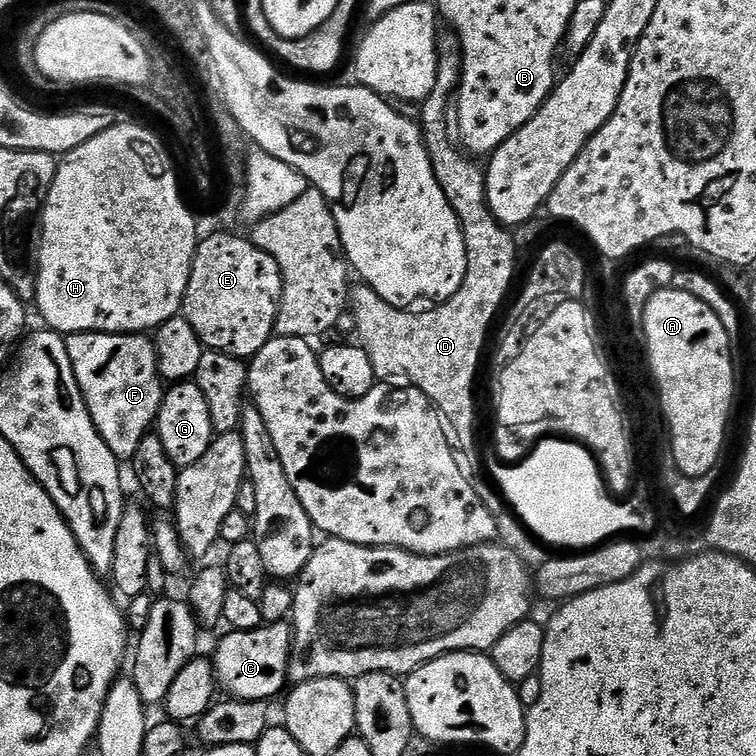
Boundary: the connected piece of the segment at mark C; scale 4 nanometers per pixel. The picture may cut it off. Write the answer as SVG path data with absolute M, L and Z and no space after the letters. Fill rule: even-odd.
M268 622L249 632L227 633L216 648L216 682L224 688L229 697L238 700L271 701L280 691L285 691L284 684L289 683L288 663L292 653L292 625L288 622Z

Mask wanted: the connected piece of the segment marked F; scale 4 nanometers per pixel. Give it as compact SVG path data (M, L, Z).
M74 332L66 339L66 350L70 354L70 366L74 366L74 378L78 378L78 386L84 395L86 406L90 410L90 418L94 422L94 426L98 430L98 434L102 438L102 442L106 442L106 446L110 446L112 453L116 455L117 460L121 462L131 461L135 456L138 446L142 446L142 438L149 435L150 429L155 425L156 415L160 413L160 403L166 391L165 385L162 383L162 377L158 370L158 362L156 361L156 346L153 337L148 334L117 334L115 332Z

